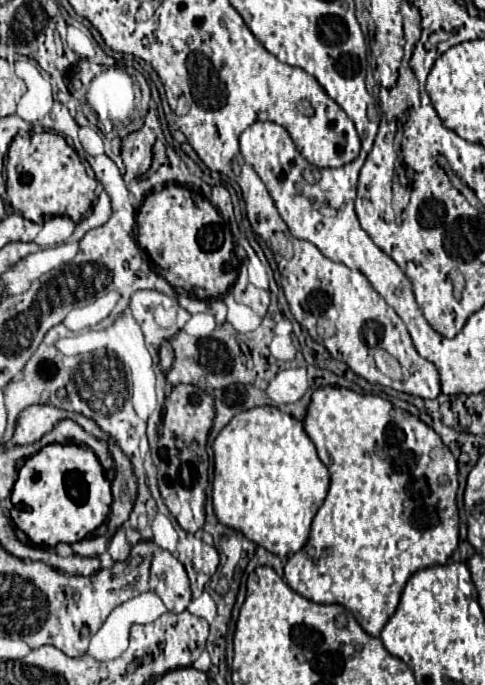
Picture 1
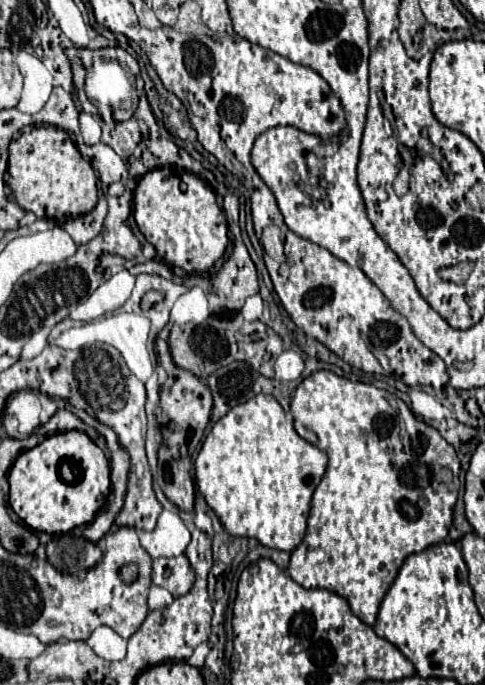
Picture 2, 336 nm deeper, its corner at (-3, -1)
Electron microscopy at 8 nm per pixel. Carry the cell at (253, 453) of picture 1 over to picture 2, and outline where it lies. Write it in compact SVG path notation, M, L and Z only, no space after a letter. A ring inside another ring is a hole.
M257 395L253 401L231 409L225 417L221 417L221 421L213 425L195 461L195 483L207 505L217 513L223 527L231 535L249 539L253 537L265 547L293 551L305 537L311 497L325 471L327 455L297 435L293 421L287 419L277 399L271 395Z

